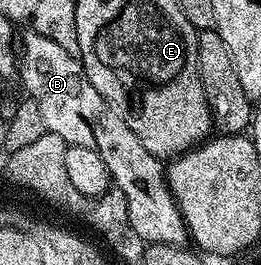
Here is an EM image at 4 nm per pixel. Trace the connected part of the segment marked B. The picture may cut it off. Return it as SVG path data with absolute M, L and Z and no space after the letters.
M27 30L20 37L16 65L24 74L30 91L42 103L42 113L48 125L57 134L62 134L67 144L71 139L78 139L78 113L86 117L92 131L96 133L94 149L108 167L112 185L124 191L127 218L136 235L151 245L185 246L188 241L186 224L170 196L170 190L166 188L166 169L163 162L142 145L123 117L116 117L106 107L107 99L90 83L81 60L68 55L64 47L57 46L47 36Z

